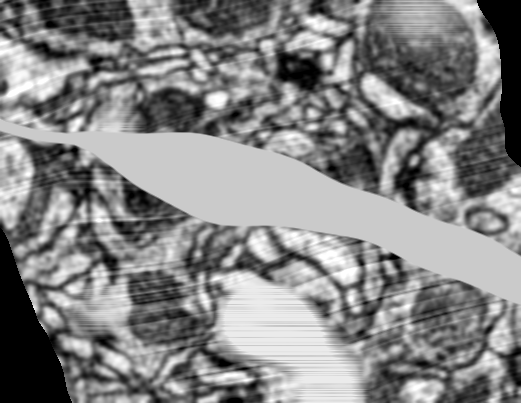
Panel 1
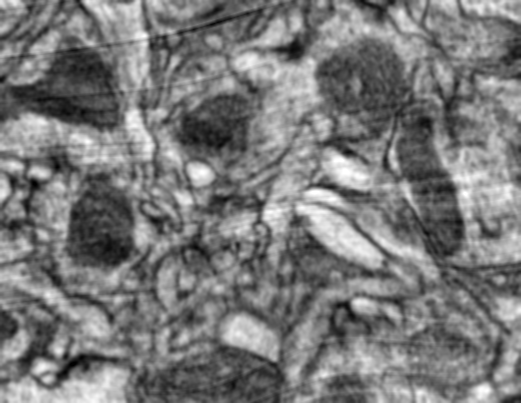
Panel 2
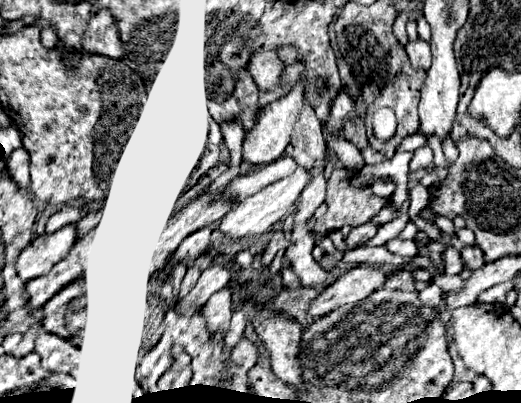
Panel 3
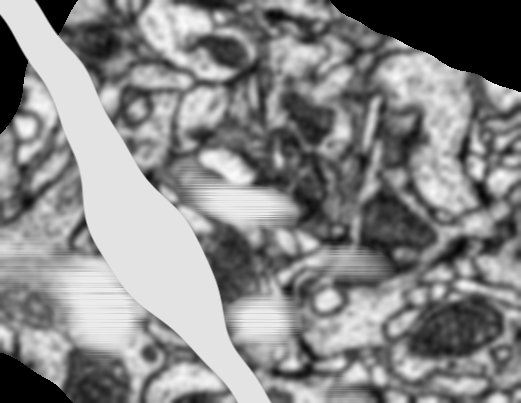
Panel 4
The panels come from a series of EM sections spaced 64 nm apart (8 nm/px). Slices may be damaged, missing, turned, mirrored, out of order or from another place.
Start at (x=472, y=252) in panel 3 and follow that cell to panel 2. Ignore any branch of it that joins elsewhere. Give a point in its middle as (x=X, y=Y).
(x=114, y=302)

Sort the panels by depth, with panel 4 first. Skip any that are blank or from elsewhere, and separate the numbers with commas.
4, 1, 2, 3

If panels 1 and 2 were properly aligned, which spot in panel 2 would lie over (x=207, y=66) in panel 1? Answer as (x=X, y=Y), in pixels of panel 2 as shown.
(x=159, y=183)

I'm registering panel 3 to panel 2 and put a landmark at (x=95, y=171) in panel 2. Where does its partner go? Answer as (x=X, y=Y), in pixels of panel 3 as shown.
(x=488, y=133)

